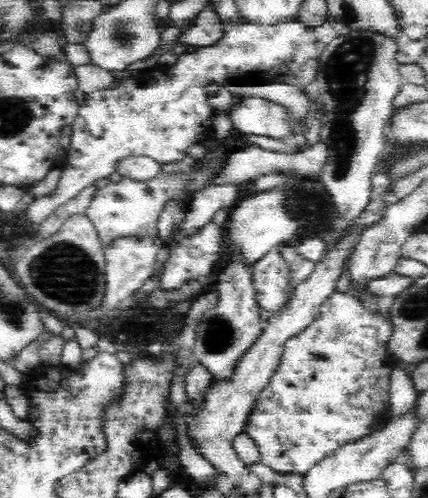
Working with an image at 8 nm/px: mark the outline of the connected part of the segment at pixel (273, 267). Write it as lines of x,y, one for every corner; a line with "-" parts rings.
278,249
269,251
266,256
254,263
254,286
256,300
261,310
284,314
296,294
292,285
293,273

